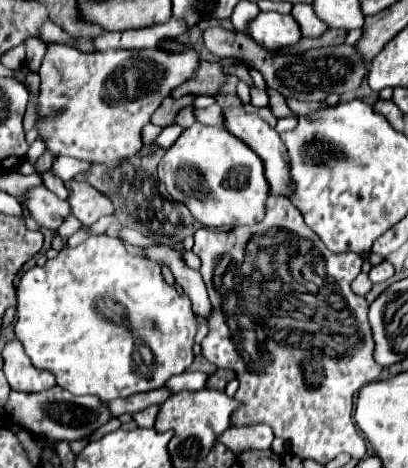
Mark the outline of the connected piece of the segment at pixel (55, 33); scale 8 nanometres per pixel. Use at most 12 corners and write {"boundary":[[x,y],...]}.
{"boundary":[[47,21],[41,27],[43,41],[69,43],[75,41],[55,23]]}

